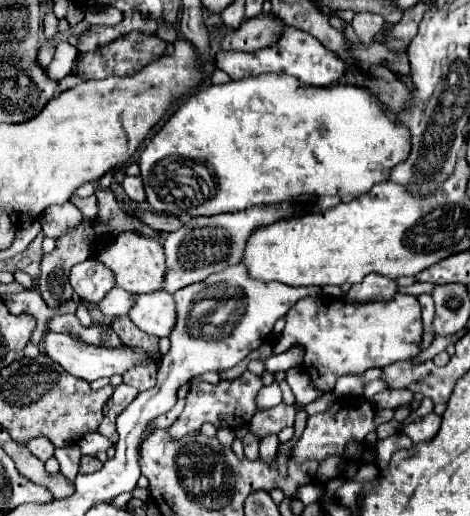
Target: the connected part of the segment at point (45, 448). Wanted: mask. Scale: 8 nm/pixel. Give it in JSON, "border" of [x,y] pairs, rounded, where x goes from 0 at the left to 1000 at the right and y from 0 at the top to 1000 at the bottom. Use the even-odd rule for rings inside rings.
{"border":[[[70,849],[70,853],[62,853],[57,857],[57,868],[87,891],[87,895],[96,895],[100,888],[109,888],[113,884],[113,860],[100,853],[100,849]]]}

